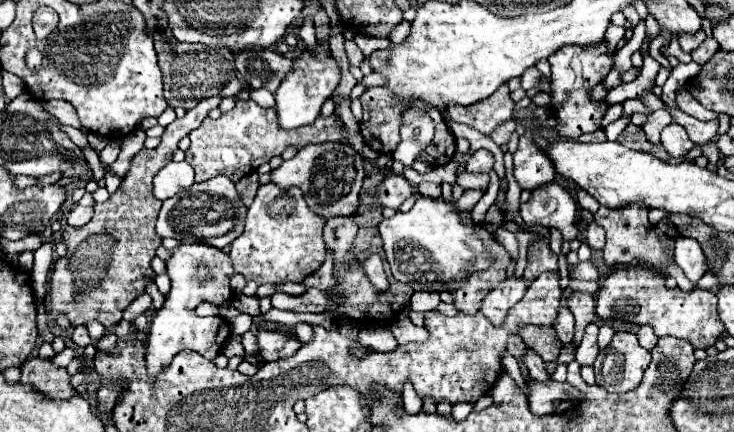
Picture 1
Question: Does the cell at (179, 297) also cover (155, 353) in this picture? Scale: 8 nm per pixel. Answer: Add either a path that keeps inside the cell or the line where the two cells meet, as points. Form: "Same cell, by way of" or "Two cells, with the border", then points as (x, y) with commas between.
Same cell, by way of (170, 325)

